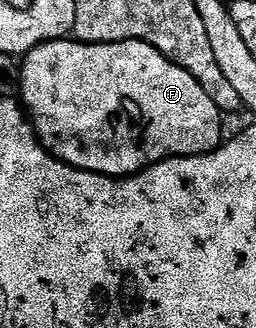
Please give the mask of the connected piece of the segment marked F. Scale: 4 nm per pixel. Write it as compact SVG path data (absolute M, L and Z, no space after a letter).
M75 39L46 41L43 45L34 47L29 53L23 54L22 64L19 66L18 93L22 98L23 108L31 120L32 128L36 131L36 138L52 156L57 157L60 161L65 161L68 165L73 165L75 169L81 169L87 173L97 173L103 177L130 177L134 173L141 173L142 170L157 165L159 161L164 161L168 157L202 155L214 151L222 143L222 136L220 137L222 114L220 108L214 103L214 99L210 99L210 95L206 95L206 91L202 91L202 83L198 83L198 79L194 79L194 75L190 75L190 71L168 61L154 47L141 41L119 41L101 45L88 45L84 41Z

